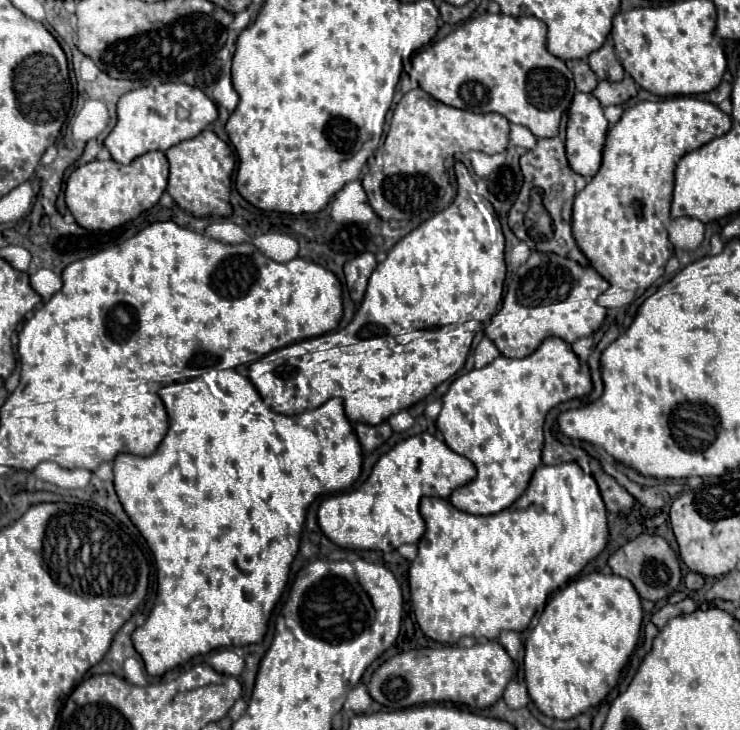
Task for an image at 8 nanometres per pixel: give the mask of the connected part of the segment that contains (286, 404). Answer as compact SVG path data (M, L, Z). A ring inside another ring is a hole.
M455 162L455 176L457 196L451 206L425 220L389 250L387 258L371 274L355 318L343 330L285 346L249 366L249 380L273 412L301 414L339 396L351 422L381 424L399 410L423 400L441 382L459 372L467 360L473 336L497 312L506 264L505 237L496 212L485 197L489 195L487 184L485 190L479 188L463 162Z

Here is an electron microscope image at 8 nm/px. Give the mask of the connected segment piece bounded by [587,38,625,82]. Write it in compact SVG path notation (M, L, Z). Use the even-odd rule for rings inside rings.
M607 38L605 44L603 44L599 50L595 50L595 52L591 52L591 54L587 56L587 64L589 64L591 70L597 74L599 80L619 82L619 80L623 80L623 76L625 76L623 66L621 66L621 62L619 62L617 56L615 56L615 48L613 48L611 38Z

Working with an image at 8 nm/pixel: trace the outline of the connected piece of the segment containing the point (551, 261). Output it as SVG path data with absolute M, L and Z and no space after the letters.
M533 252L529 256L529 260L523 266L519 266L519 270L511 276L511 282L507 284L507 292L503 296L503 306L491 318L491 322L485 326L485 334L489 336L489 340L495 342L495 346L501 350L501 354L509 356L509 358L529 356L549 336L557 336L557 338L565 340L567 344L575 342L577 338L587 338L605 320L605 308L601 308L597 304L597 296L603 294L607 288L609 288L609 284L593 268L583 268L575 260L563 258L557 254Z

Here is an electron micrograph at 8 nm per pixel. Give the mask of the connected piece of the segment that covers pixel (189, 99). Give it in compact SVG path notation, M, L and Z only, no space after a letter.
M165 82L159 86L143 86L123 94L117 102L117 124L105 138L105 148L119 164L151 150L169 150L171 146L195 138L217 118L217 106L195 86Z

